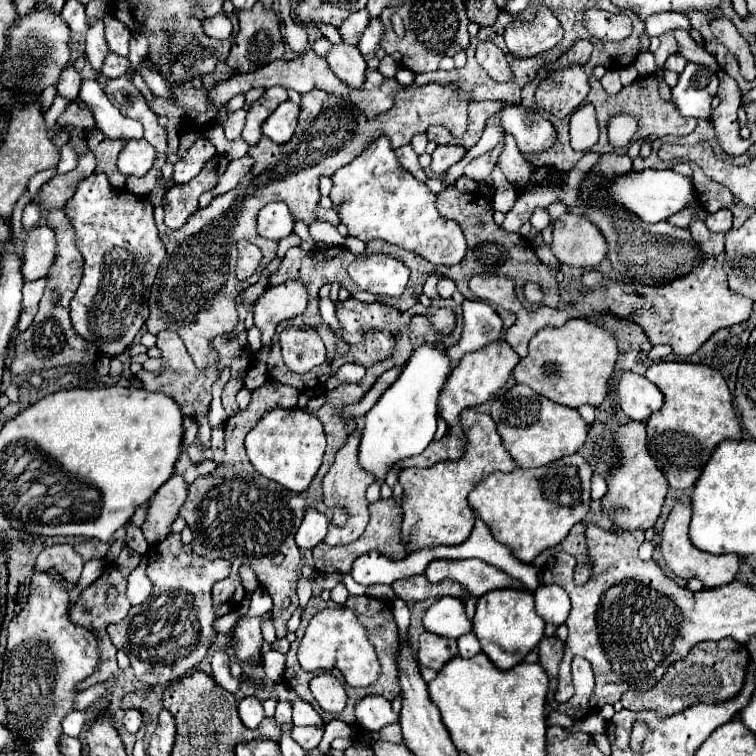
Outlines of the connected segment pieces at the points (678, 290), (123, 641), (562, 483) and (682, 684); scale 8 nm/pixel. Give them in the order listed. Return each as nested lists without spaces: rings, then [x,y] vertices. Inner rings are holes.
[[[723,254],[711,256],[711,258],[703,260],[699,266],[695,266],[687,276],[681,276],[663,286],[611,282],[607,286],[589,290],[587,294],[577,298],[577,306],[569,304],[565,310],[555,310],[549,306],[541,306],[537,310],[525,310],[515,294],[515,282],[509,276],[475,274],[469,282],[469,288],[477,298],[515,313],[517,322],[509,330],[503,332],[503,338],[511,344],[511,348],[521,358],[527,356],[527,344],[541,328],[561,326],[565,320],[589,318],[595,314],[611,314],[615,318],[625,318],[629,322],[635,322],[637,326],[643,328],[643,332],[647,334],[647,338],[653,346],[669,344],[675,354],[691,356],[719,328],[727,328],[727,326],[745,322],[753,310],[753,300],[741,298],[739,294],[731,294],[721,264],[723,264]]]
[[[169,534],[163,542],[149,546],[145,574],[153,582],[153,592],[143,604],[133,606],[125,620],[107,628],[113,646],[129,656],[135,676],[149,686],[165,684],[191,672],[205,658],[217,636],[213,630],[211,588],[229,576],[229,562],[211,562],[191,552],[183,554],[181,546],[179,534]]]
[[[581,454],[559,458],[543,468],[517,468],[511,474],[493,472],[471,490],[469,502],[491,526],[493,538],[503,540],[521,562],[529,564],[543,550],[557,546],[589,512],[591,474],[593,470]]]
[[[723,638],[719,642],[699,642],[689,650],[689,654],[683,660],[669,666],[665,676],[651,690],[627,690],[621,696],[621,704],[623,708],[633,712],[655,710],[659,718],[665,718],[697,702],[707,702],[707,704],[727,702],[741,692],[749,660],[751,658],[745,646],[733,642],[733,638]]]

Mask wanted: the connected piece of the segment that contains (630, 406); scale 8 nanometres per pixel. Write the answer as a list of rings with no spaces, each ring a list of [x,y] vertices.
[[[623,372],[621,382],[617,386],[617,394],[623,412],[631,420],[645,422],[653,412],[657,412],[663,406],[661,390],[645,376],[635,372]]]

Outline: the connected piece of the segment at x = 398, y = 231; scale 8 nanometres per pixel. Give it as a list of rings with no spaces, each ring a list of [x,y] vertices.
[[[387,136],[371,142],[365,152],[361,152],[349,166],[337,170],[331,180],[333,210],[337,210],[341,222],[349,228],[349,236],[357,236],[363,242],[381,238],[423,258],[433,258],[435,266],[453,266],[463,260],[467,244],[461,226],[439,216],[435,210],[437,194],[403,170]]]

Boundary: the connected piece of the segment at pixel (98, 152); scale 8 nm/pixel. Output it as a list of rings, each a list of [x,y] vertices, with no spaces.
[[[91,128],[87,134],[87,146],[89,150],[93,152],[95,160],[97,160],[97,166],[95,166],[95,172],[103,172],[107,174],[109,178],[109,184],[115,186],[115,188],[121,188],[121,174],[115,166],[115,160],[117,160],[117,154],[121,152],[121,148],[125,144],[121,144],[121,140],[111,140],[111,138],[105,138],[105,134],[99,130],[99,128]]]

